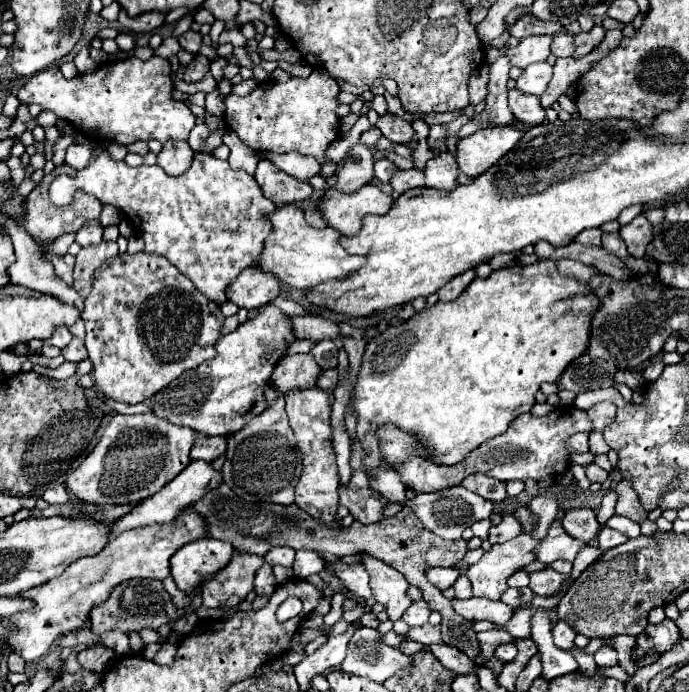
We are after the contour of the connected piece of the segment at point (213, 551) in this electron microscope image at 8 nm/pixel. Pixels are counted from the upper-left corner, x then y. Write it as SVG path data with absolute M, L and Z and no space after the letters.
M198 538L184 544L172 558L172 578L182 592L192 592L204 576L216 574L232 558L232 546L216 538Z

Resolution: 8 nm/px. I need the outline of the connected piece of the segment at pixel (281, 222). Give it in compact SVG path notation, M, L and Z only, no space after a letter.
M296 204L280 206L276 214L270 214L270 222L274 226L274 232L268 236L264 244L264 252L258 260L258 266L292 288L310 290L322 282L346 278L356 270L360 270L366 262L364 256L352 256L342 248L340 244L342 236L332 226L320 230L308 224L304 218L304 210L298 208Z

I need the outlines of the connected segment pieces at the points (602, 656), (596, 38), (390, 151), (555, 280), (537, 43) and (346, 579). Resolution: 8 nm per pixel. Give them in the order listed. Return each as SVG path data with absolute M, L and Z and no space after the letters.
M603 646L594 654L595 662L602 669L618 665L616 650L612 646Z
M594 26L590 32L582 32L576 36L576 50L572 54L572 58L582 58L588 52L592 52L602 40L604 40L604 26Z
M380 138L376 142L376 148L380 150L382 156L390 158L400 170L408 170L414 168L414 158L412 158L412 150L408 150L404 144L392 144L386 138Z
M540 260L524 268L502 268L482 280L474 278L456 300L438 300L410 320L368 340L350 402L350 410L356 414L354 442L360 442L364 450L362 464L366 468L394 470L380 454L376 430L384 424L406 430L408 436L414 436L416 450L442 466L462 462L480 444L506 432L516 416L530 412L540 384L556 382L572 358L584 354L590 330L588 318L596 306L598 300L588 284L560 276L552 260Z
M528 36L514 46L512 52L512 66L526 68L534 62L544 62L550 56L550 42L552 36Z
M334 562L338 578L344 582L348 590L352 590L356 596L368 600L372 596L372 588L368 584L368 572L364 570L362 564L342 564Z

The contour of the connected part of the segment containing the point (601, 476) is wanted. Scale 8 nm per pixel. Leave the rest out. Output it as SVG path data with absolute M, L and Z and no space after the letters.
M591 464L585 468L585 474L590 480L590 483L604 483L604 481L607 480L609 477L609 473L605 471L604 469L600 468L596 464Z

